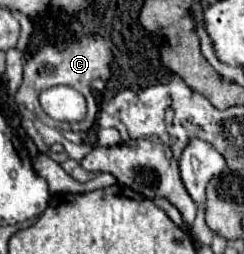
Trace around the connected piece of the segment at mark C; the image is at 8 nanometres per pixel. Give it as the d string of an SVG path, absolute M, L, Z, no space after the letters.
M84 36L72 44L68 44L64 50L58 50L56 46L52 44L44 44L26 64L24 64L24 80L22 80L22 86L18 88L16 92L16 102L24 108L28 108L30 112L34 112L44 124L48 126L54 126L54 128L60 128L60 130L74 130L76 126L72 126L70 122L56 122L52 120L50 116L46 116L46 112L40 108L40 102L38 102L38 92L50 88L50 86L72 86L76 90L80 90L84 96L86 96L86 102L88 102L88 114L86 114L86 120L82 120L82 124L78 124L78 130L82 132L88 132L94 124L96 124L96 118L98 118L98 102L92 94L92 82L96 78L100 80L108 80L112 74L112 42L102 38L102 36Z

